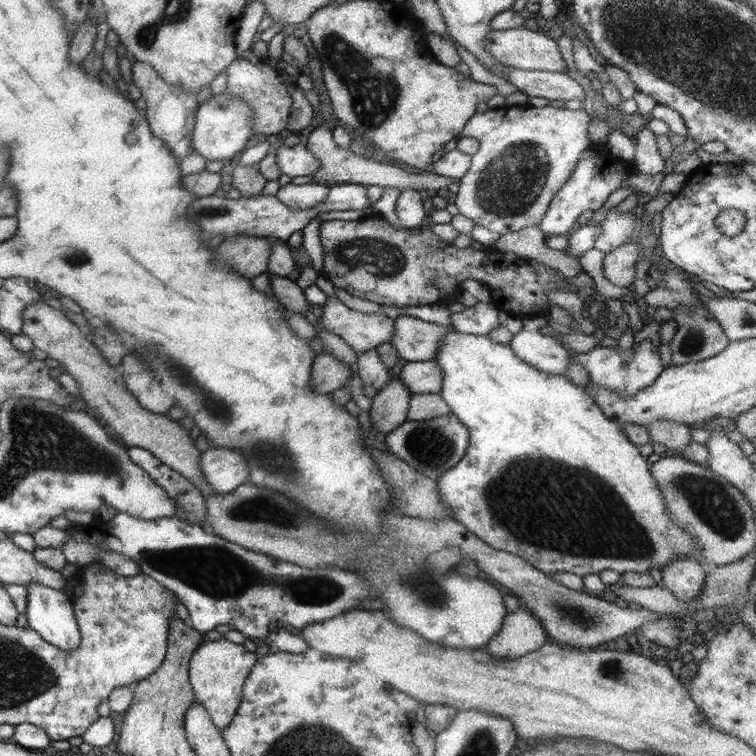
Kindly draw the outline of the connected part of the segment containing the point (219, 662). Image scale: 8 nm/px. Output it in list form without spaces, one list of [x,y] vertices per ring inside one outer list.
[[[225,638],[202,643],[191,656],[189,681],[195,701],[206,708],[221,733],[236,714],[242,701],[243,684],[259,659],[260,653],[250,652],[243,644],[236,644]]]

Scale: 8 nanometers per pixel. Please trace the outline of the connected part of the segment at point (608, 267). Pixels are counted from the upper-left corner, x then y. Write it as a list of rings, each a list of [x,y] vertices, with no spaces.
[[[634,241],[622,244],[604,257],[605,277],[618,286],[628,287],[634,282],[636,262],[641,258],[641,246]]]

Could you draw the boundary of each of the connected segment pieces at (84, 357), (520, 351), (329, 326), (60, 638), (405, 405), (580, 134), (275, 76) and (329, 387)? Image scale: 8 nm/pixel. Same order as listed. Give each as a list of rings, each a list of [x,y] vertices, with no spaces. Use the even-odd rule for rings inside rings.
[[[38,301],[25,308],[22,323],[22,332],[33,340],[34,346],[47,352],[48,357],[65,364],[66,372],[77,380],[81,406],[91,411],[101,423],[108,424],[122,439],[125,448],[136,447],[149,451],[163,464],[185,476],[205,498],[213,495],[210,484],[198,468],[202,453],[190,437],[189,423],[175,422],[166,415],[146,410],[126,388],[120,370],[107,362],[90,337],[66,317],[63,311],[52,308],[44,301]]]
[[[537,315],[524,316],[523,327],[510,341],[514,354],[540,372],[564,375],[571,362],[570,351],[554,337],[538,331],[548,325],[549,318]]]
[[[322,274],[317,277],[316,285],[327,294],[326,302],[322,305],[321,326],[343,338],[357,355],[376,348],[382,342],[389,342],[393,333],[394,319],[382,313],[361,313],[346,307],[338,299],[335,286]]]
[[[31,582],[27,588],[27,620],[29,626],[40,635],[48,644],[60,648],[62,652],[72,652],[81,646],[81,630],[77,623],[73,603],[68,594],[62,590],[54,590],[42,586],[37,582]]]
[[[392,377],[388,384],[378,390],[369,408],[370,420],[374,430],[388,435],[404,422],[408,421],[409,400],[413,394],[397,377]]]
[[[530,103],[518,107],[504,104],[471,116],[459,136],[478,139],[480,148],[472,155],[470,170],[459,179],[460,186],[455,199],[459,213],[470,218],[474,224],[502,235],[539,226],[550,200],[570,178],[584,149],[593,145],[588,131],[591,119],[584,109],[570,110],[550,105],[536,108]]]
[[[238,58],[225,71],[228,75],[228,91],[245,100],[253,112],[251,120],[253,134],[270,136],[287,128],[293,100],[290,92],[285,90],[285,86],[295,83],[288,83],[279,71],[270,72],[266,59],[260,60],[258,64],[252,64],[247,59]]]
[[[330,353],[314,357],[310,367],[309,388],[312,392],[329,394],[342,388],[349,381],[351,370]]]

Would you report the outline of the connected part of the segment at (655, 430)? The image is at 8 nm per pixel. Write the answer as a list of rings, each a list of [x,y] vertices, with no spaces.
[[[656,421],[647,427],[652,443],[664,444],[668,449],[684,451],[693,442],[692,426],[671,421]]]

